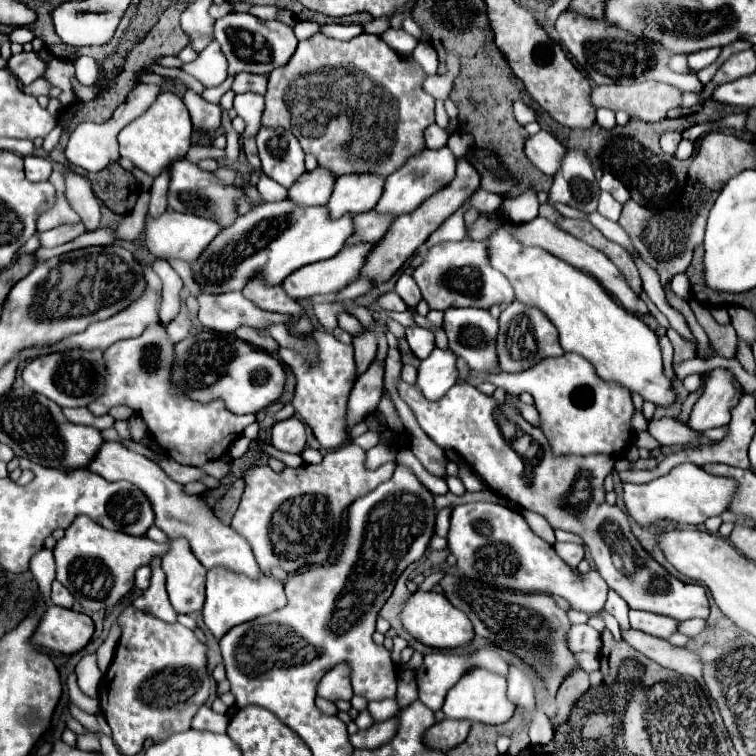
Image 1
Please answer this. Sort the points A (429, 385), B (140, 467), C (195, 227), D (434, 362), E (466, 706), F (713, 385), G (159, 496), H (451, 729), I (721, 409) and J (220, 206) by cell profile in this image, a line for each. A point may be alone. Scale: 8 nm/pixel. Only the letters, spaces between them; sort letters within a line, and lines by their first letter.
A D
B G
C
E
F I
H
J

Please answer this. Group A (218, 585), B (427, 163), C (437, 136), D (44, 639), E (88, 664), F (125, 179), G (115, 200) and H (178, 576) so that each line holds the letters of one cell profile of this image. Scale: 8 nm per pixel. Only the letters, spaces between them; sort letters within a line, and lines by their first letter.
A
B
C
D
E
F G
H

